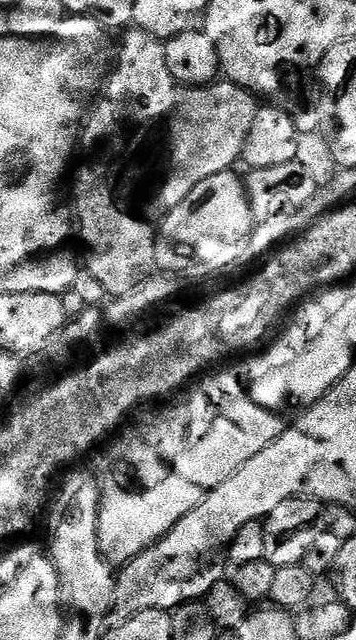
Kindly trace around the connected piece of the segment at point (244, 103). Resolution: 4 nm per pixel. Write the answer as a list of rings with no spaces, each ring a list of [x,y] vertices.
[[[130,27],[122,36],[125,37],[121,40],[121,49],[118,50],[117,56],[115,52],[115,63],[83,124],[85,161],[82,162],[81,169],[77,172],[77,216],[75,212],[75,220],[79,225],[79,236],[81,232],[81,240],[85,243],[86,250],[89,251],[87,270],[95,278],[99,278],[103,290],[110,297],[127,294],[127,290],[139,286],[139,282],[143,282],[143,278],[147,278],[150,272],[154,271],[153,255],[157,245],[157,230],[161,227],[161,221],[167,214],[171,214],[171,210],[175,210],[175,206],[179,206],[179,202],[183,202],[183,198],[187,198],[187,194],[191,194],[191,190],[195,190],[195,186],[199,186],[199,182],[211,178],[211,174],[230,171],[234,167],[233,163],[241,160],[243,142],[247,142],[251,122],[255,122],[255,114],[259,107],[258,97],[254,93],[250,92],[248,88],[241,88],[232,82],[214,82],[206,84],[204,88],[190,88],[187,84],[180,84],[171,74],[171,70],[167,70],[164,43],[155,39],[151,34],[147,34],[142,28]]]

